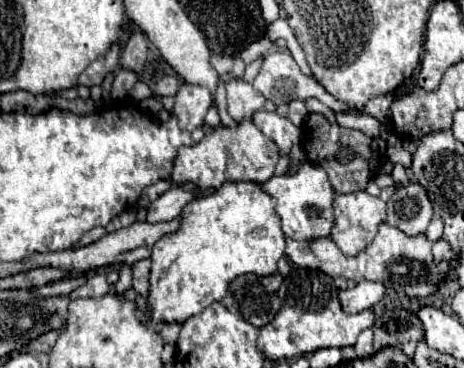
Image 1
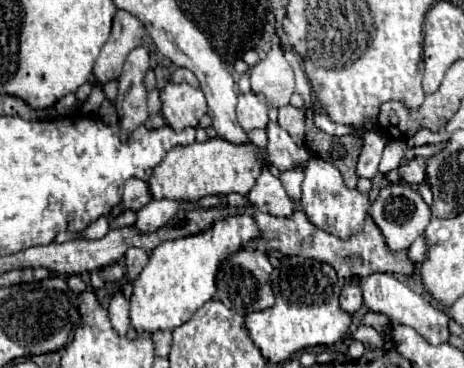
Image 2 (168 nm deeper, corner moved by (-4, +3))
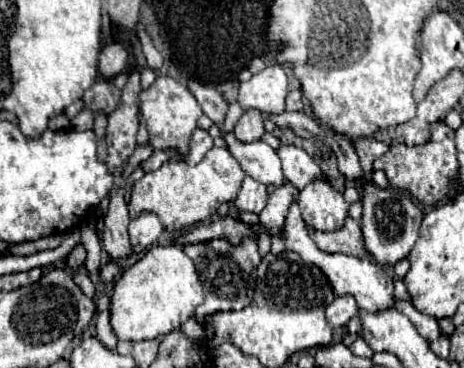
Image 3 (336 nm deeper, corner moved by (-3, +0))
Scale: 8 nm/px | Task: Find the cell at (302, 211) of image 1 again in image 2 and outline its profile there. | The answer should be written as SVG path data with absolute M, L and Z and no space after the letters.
M266 166L262 168L262 174L256 178L246 198L254 208L258 208L260 212L268 212L272 216L288 216L292 214L292 210L300 208L298 202L292 202L284 194L284 186L276 176L268 172Z

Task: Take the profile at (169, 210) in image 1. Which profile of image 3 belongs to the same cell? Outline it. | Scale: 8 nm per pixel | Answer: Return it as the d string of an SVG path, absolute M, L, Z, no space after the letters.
M141 213L139 217L131 219L129 225L129 237L131 237L131 245L133 245L133 253L143 253L147 251L151 245L155 245L157 237L163 231L163 223L155 213Z

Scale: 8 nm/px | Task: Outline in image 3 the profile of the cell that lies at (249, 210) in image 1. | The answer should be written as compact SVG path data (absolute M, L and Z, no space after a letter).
M155 245L135 265L131 265L121 275L119 281L115 281L111 297L111 325L121 341L143 341L143 339L165 337L167 333L179 329L179 325L185 323L203 301L205 293L203 287L199 285L195 263L185 255L185 251L177 245L167 245L167 247Z

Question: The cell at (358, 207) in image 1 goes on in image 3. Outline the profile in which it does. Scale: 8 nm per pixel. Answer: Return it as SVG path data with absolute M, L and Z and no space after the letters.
M327 179L311 181L297 203L305 225L317 231L339 231L349 215L349 203Z

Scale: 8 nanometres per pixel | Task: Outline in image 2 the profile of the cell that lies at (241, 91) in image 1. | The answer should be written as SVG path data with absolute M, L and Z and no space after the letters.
M252 92L240 94L236 112L238 112L238 122L244 130L266 128L268 124L268 104L258 94Z

